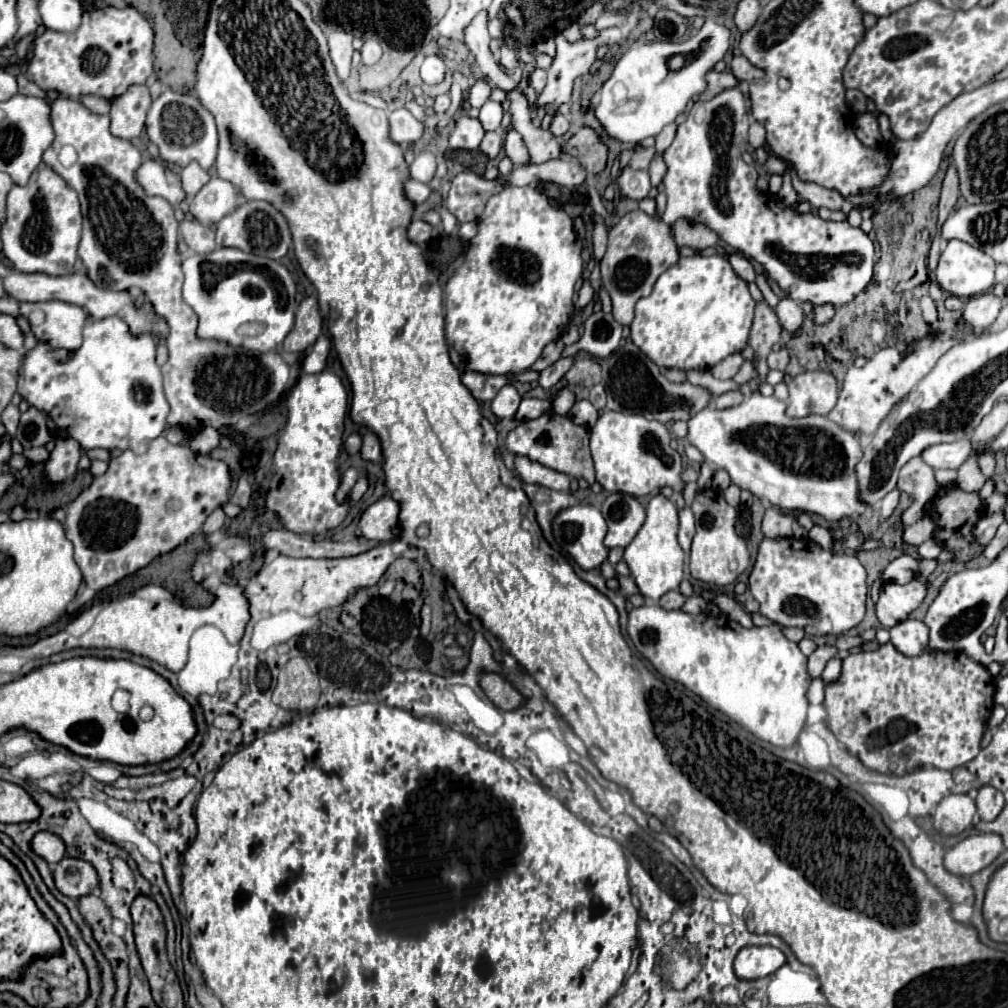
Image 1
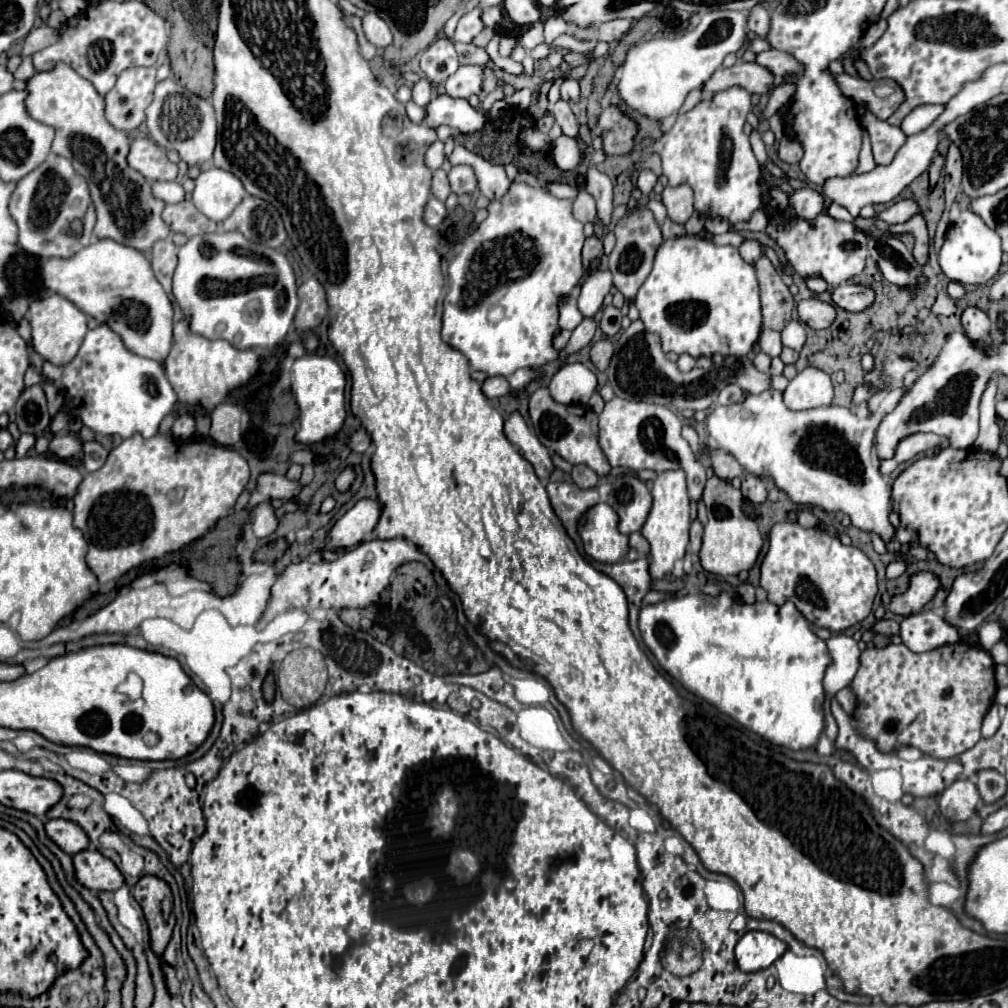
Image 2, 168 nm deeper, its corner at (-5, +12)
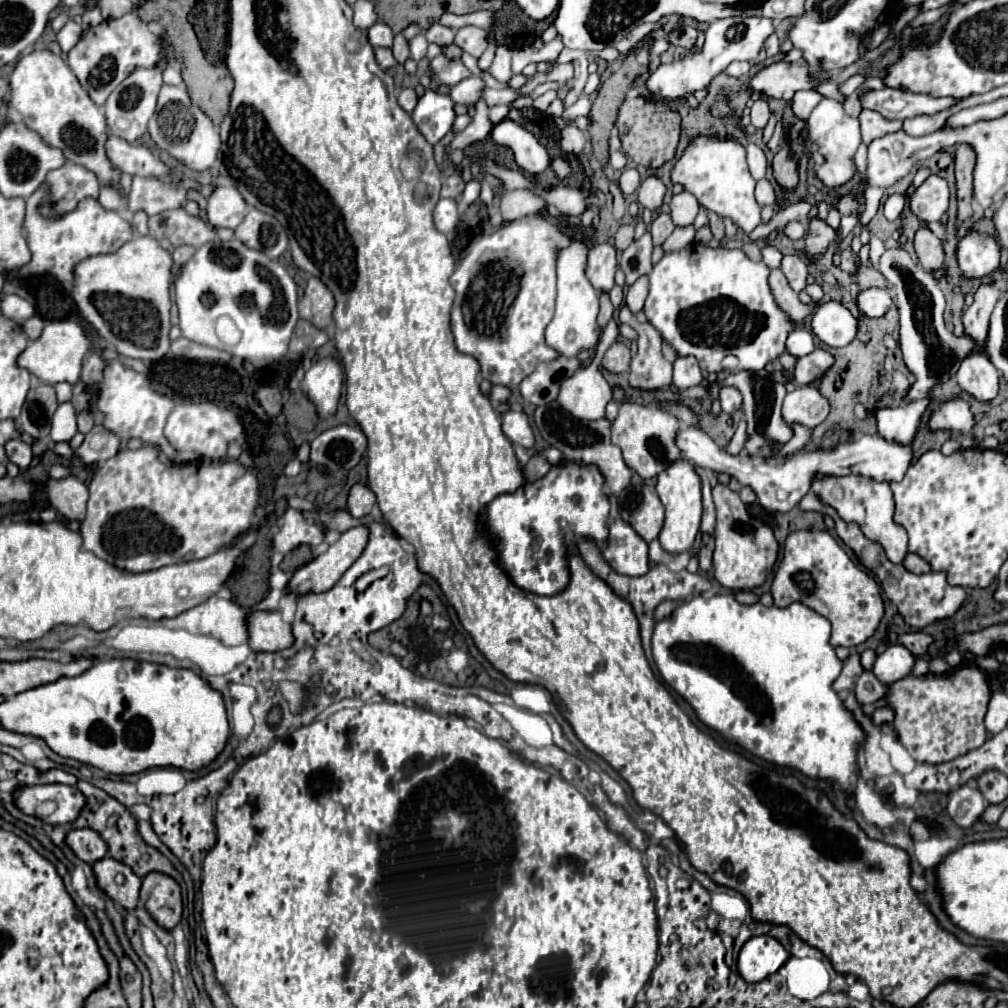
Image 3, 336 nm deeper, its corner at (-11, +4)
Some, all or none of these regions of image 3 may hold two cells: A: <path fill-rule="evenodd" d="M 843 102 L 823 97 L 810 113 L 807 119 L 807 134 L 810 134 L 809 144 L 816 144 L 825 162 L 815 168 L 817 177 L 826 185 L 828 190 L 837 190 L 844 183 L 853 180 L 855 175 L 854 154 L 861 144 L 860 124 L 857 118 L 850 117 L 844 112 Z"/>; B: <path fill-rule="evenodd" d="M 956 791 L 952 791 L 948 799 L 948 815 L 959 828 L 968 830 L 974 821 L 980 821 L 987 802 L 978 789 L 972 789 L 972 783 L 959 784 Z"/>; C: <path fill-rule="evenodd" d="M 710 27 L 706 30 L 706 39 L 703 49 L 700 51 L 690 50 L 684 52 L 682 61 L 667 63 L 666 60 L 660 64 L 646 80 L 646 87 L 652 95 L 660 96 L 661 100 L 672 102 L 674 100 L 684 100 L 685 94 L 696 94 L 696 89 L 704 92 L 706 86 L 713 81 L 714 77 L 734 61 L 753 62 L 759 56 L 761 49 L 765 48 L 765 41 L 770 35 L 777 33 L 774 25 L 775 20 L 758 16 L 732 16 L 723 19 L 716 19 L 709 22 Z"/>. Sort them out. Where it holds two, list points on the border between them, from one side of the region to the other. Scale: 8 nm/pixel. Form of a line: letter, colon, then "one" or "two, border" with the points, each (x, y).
A: one
B: one
C: one

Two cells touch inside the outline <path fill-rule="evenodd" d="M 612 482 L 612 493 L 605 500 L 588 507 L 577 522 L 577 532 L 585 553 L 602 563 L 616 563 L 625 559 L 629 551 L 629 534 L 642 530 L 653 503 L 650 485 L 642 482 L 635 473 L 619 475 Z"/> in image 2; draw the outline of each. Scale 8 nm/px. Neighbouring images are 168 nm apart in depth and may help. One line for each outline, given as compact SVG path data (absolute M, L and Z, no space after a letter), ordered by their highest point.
M633 472L619 475L612 479L612 482L614 482L612 493L608 497L605 497L605 501L618 515L618 530L623 535L639 532L642 530L653 503L650 485L642 482Z
M605 500L582 513L578 518L577 532L585 553L598 562L621 562L629 551L629 535L620 533L618 515Z

